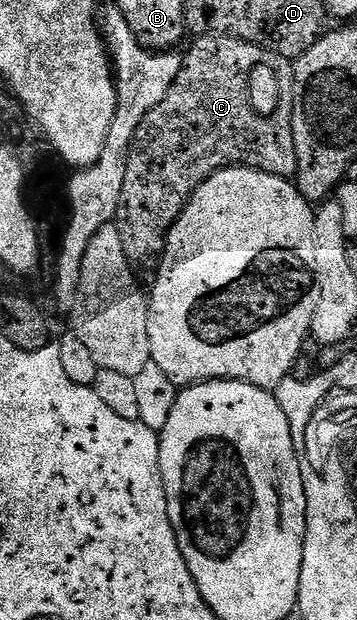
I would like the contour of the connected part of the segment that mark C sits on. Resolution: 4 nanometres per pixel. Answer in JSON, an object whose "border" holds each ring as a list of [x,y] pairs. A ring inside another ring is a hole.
{"border":[[[202,34],[183,55],[184,66],[178,72],[166,100],[158,104],[142,120],[138,132],[128,149],[126,180],[118,204],[114,225],[122,236],[122,248],[133,267],[159,267],[164,246],[172,225],[180,219],[184,205],[211,174],[227,170],[230,166],[248,166],[279,178],[295,179],[298,156],[294,152],[292,131],[292,96],[284,96],[278,112],[260,112],[252,100],[252,78],[256,66],[268,58],[268,50],[252,42],[231,38],[225,34]]]}

